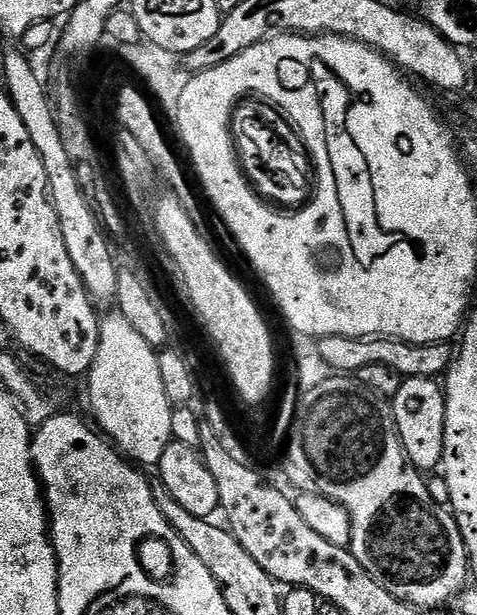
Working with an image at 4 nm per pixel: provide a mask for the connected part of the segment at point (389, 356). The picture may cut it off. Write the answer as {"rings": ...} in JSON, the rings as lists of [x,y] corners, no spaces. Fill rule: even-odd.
{"rings":[[[325,336],[318,341],[317,351],[321,358],[330,366],[335,374],[361,374],[366,367],[383,366],[395,375],[406,379],[442,377],[451,367],[453,348],[450,343],[445,344],[405,344],[401,340],[386,338],[368,338],[354,340],[340,336]]]}

